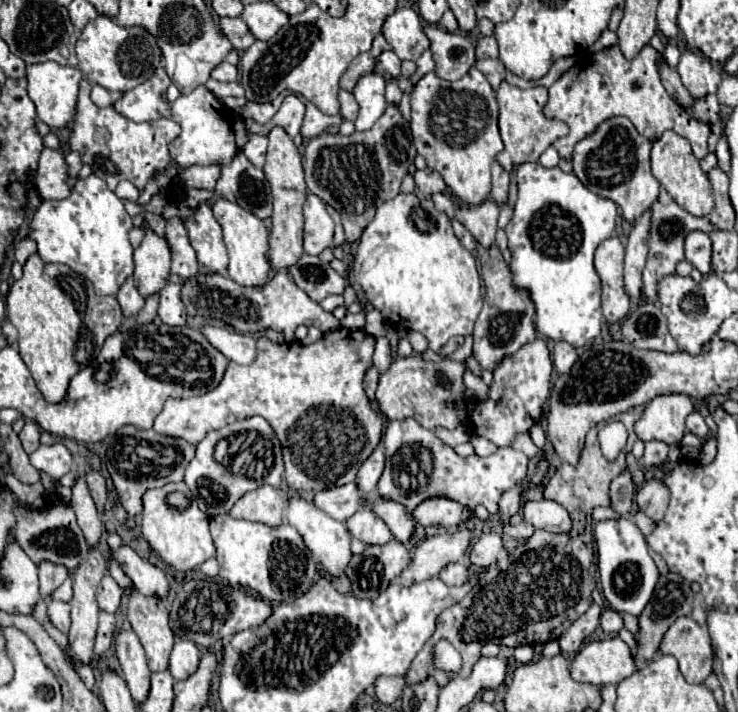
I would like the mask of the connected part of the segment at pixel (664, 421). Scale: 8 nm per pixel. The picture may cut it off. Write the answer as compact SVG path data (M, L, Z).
M662 394L644 406L640 420L634 424L634 432L644 442L662 440L678 446L686 430L686 416L692 410L692 400L686 394Z

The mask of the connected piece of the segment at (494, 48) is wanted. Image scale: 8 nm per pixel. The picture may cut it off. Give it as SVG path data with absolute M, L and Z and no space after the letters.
M484 36L478 40L476 58L498 58L498 42L494 36Z

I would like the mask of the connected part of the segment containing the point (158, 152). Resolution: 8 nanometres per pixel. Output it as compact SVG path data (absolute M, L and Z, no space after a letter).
M88 80L80 82L76 116L72 120L68 138L70 150L80 152L82 164L88 164L92 174L102 178L110 190L116 190L120 180L130 180L138 190L142 190L154 174L162 174L170 164L168 144L180 134L180 126L168 118L154 122L134 122L116 112L114 106L100 108L90 100L90 88L92 86Z

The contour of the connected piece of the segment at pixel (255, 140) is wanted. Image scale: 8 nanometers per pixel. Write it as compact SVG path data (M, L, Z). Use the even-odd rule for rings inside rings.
M248 128L248 142L246 146L242 148L242 152L246 154L246 158L256 166L256 168L262 168L264 166L264 154L266 154L266 146L268 146L268 138L262 136L262 134L254 134L250 128Z

